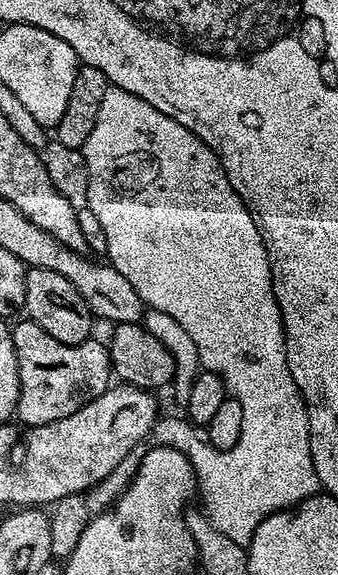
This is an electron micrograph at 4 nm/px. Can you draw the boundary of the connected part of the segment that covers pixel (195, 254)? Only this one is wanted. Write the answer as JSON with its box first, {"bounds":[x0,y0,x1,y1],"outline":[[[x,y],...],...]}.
{"bounds":[81,85,320,547],"outline":[[[111,85],[104,91],[104,99],[100,103],[100,115],[96,115],[96,127],[92,127],[92,135],[88,135],[85,145],[81,148],[86,157],[88,167],[88,203],[86,208],[91,209],[104,226],[104,235],[108,238],[108,247],[105,256],[109,264],[114,266],[132,287],[136,287],[136,295],[140,295],[143,306],[146,309],[164,311],[164,315],[172,315],[188,336],[196,342],[200,351],[200,363],[202,369],[208,373],[217,373],[218,378],[226,385],[229,396],[234,397],[240,403],[240,411],[244,411],[244,423],[240,423],[240,439],[236,439],[236,447],[221,450],[214,457],[193,458],[196,489],[203,493],[202,501],[204,512],[218,531],[224,531],[232,543],[246,547],[249,546],[252,535],[268,515],[278,513],[282,509],[298,506],[305,497],[313,497],[319,492],[320,486],[316,467],[312,463],[310,454],[310,424],[308,423],[308,411],[306,401],[300,395],[296,383],[292,379],[292,371],[288,371],[288,355],[286,354],[286,336],[282,326],[282,309],[278,306],[278,300],[274,294],[274,284],[270,274],[270,264],[266,254],[266,245],[262,242],[262,236],[258,230],[258,224],[252,219],[250,209],[242,201],[240,195],[228,183],[224,167],[213,151],[188,127],[180,127],[176,119],[168,119],[164,111],[156,111],[152,103],[144,103],[136,95],[124,91],[120,87]]]}

